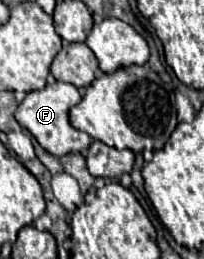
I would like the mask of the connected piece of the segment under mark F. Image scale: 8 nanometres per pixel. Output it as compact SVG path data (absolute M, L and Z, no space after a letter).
M55 81L53 85L47 85L39 91L31 91L27 93L27 97L23 99L23 103L17 107L17 121L21 127L25 127L43 149L47 149L53 155L65 155L65 153L79 153L83 149L89 147L91 137L87 133L77 131L75 127L71 127L69 123L69 109L71 105L77 105L81 101L81 95L77 91L75 85L69 83L61 83Z

